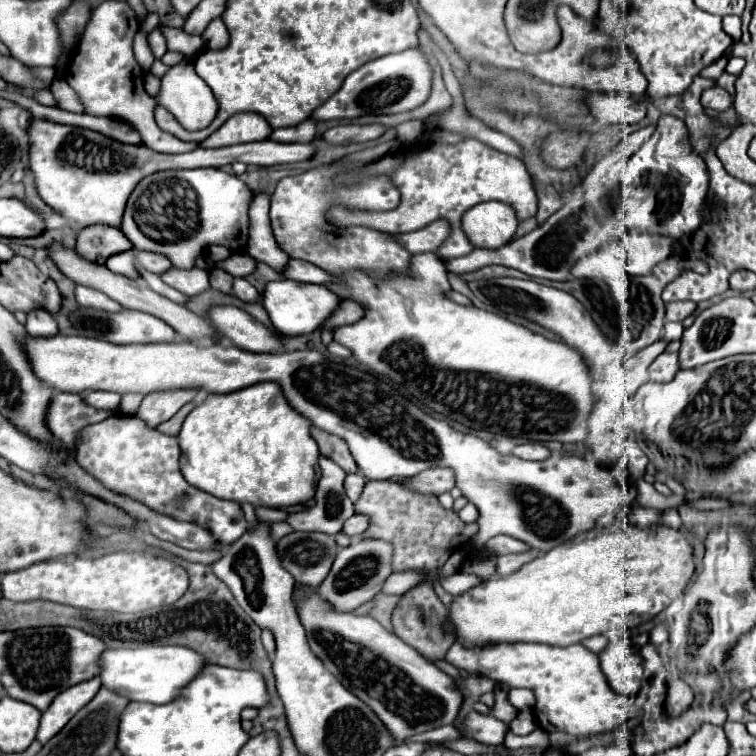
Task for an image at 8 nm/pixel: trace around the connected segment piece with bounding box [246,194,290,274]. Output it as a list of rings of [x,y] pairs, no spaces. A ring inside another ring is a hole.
[[[256,194],[250,206],[250,240],[246,252],[258,262],[264,262],[276,272],[284,274],[290,256],[286,256],[286,252],[282,252],[282,248],[278,248],[278,242],[274,240],[268,210],[270,198],[264,194]]]

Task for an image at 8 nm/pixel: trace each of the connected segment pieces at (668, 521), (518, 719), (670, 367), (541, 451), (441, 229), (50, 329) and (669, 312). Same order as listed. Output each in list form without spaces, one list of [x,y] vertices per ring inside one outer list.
[[[674,507],[667,508],[663,511],[662,520],[669,527],[680,528],[682,526],[678,510]]]
[[[520,711],[509,724],[510,730],[518,736],[528,736],[536,728],[536,720],[531,712]]]
[[[662,352],[662,356],[658,356],[658,360],[654,360],[654,364],[648,368],[648,374],[652,382],[670,382],[678,370],[678,354]]]
[[[528,442],[528,444],[516,446],[512,450],[512,454],[522,460],[546,460],[550,456],[550,450],[546,446],[542,446],[540,442]]]
[[[438,220],[422,230],[410,232],[410,234],[390,234],[398,244],[402,244],[410,254],[420,254],[420,252],[432,252],[436,250],[446,238],[448,238],[448,224],[444,220]]]
[[[38,308],[38,310],[32,310],[28,314],[28,322],[26,322],[26,330],[30,336],[34,338],[50,338],[50,336],[56,336],[58,334],[58,326],[56,326],[56,320],[50,312]]]
[[[670,302],[666,304],[666,320],[668,322],[682,322],[696,310],[694,302]]]

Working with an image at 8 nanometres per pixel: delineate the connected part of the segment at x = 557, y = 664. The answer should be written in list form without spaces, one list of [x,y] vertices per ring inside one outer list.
[[[454,642],[452,648],[446,652],[446,662],[450,662],[452,666],[456,666],[462,672],[486,676],[494,682],[508,684],[510,688],[532,690],[534,696],[536,696],[538,724],[546,732],[560,730],[560,732],[572,734],[572,736],[592,736],[592,734],[612,732],[614,722],[628,722],[630,718],[638,718],[640,706],[646,700],[646,692],[648,692],[650,684],[654,682],[654,678],[646,680],[640,688],[640,694],[632,700],[624,698],[624,696],[618,696],[618,692],[614,692],[614,688],[610,688],[610,684],[606,684],[606,676],[602,676],[598,656],[594,652],[590,652],[588,648],[584,648],[582,644],[572,644],[572,646],[564,646],[564,648],[546,646],[546,644],[492,644],[492,646],[478,648],[478,650],[464,650],[462,644]]]

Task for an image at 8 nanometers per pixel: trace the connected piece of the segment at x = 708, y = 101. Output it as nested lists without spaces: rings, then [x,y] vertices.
[[[712,86],[708,90],[702,92],[702,106],[710,108],[710,110],[726,110],[732,104],[732,96],[720,88],[720,86]]]

